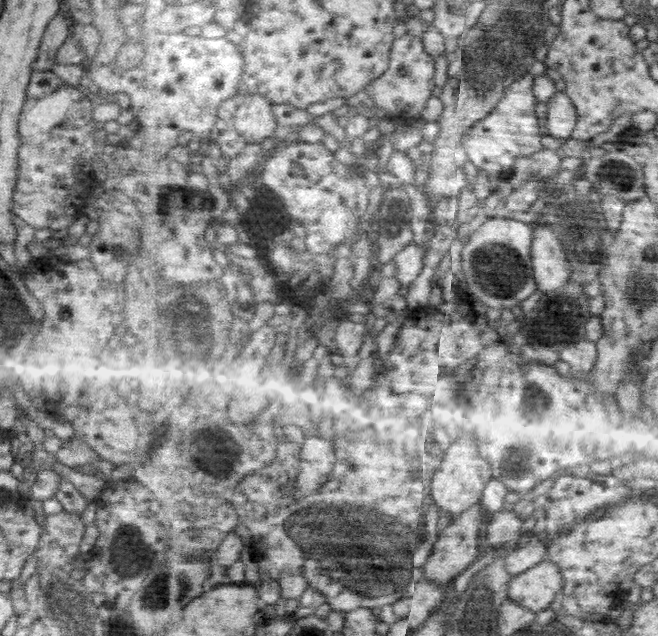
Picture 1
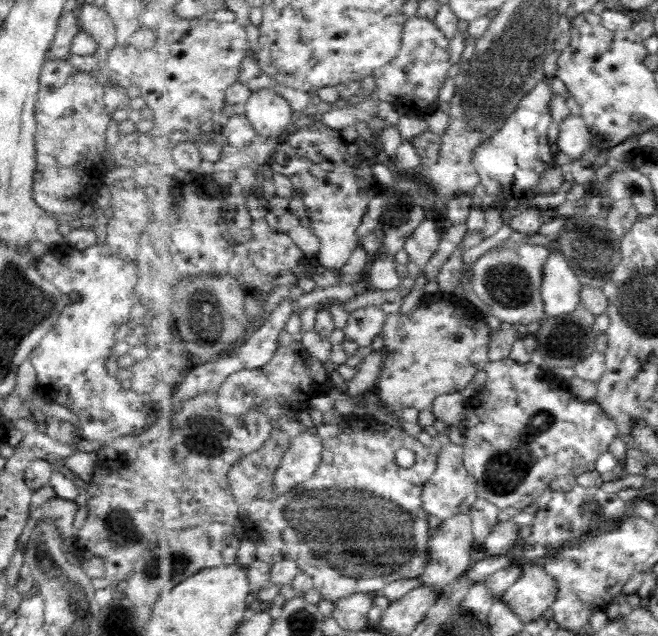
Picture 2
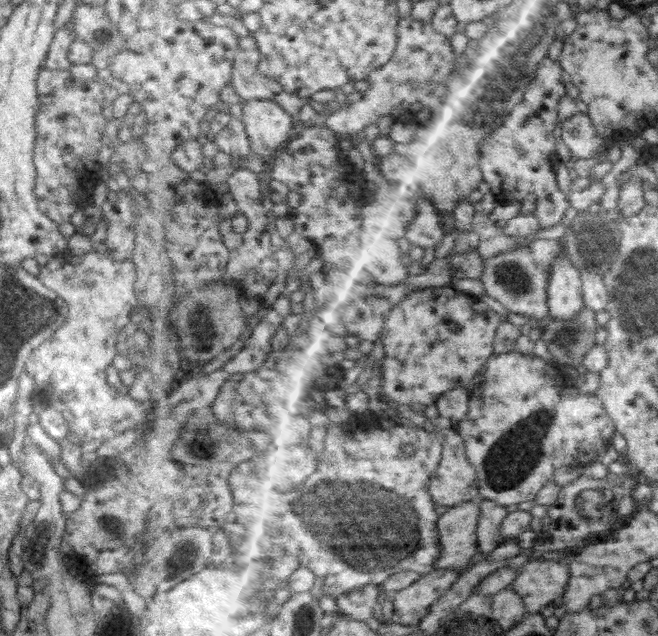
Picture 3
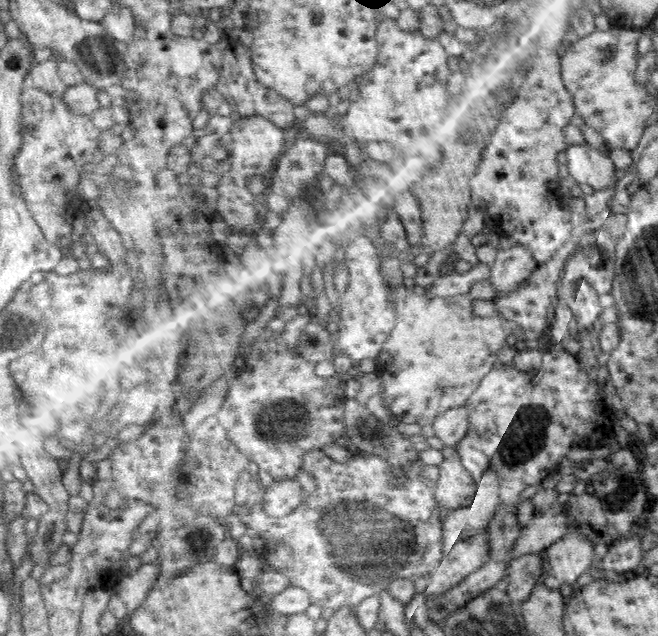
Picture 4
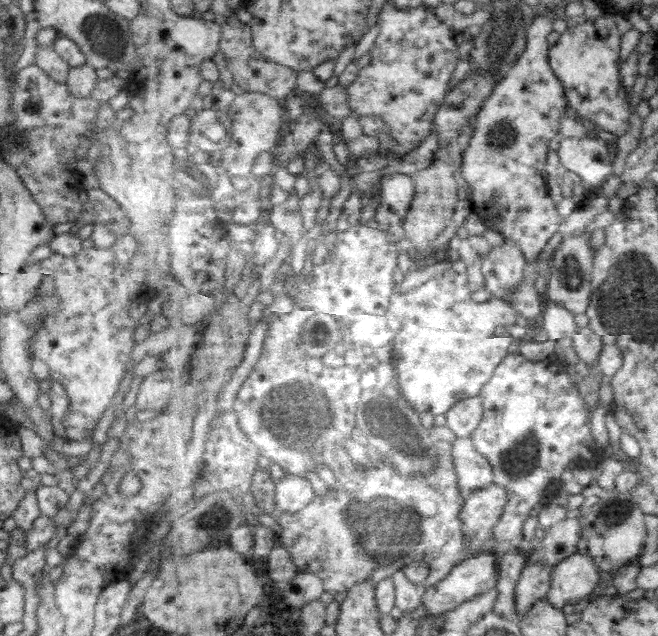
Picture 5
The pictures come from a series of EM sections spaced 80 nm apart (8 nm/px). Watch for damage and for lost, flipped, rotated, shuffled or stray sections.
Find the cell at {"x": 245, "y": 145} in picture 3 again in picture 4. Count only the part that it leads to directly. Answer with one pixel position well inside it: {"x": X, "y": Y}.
{"x": 202, "y": 154}

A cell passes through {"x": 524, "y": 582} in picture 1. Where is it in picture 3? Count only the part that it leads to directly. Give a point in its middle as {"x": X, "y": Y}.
{"x": 542, "y": 583}

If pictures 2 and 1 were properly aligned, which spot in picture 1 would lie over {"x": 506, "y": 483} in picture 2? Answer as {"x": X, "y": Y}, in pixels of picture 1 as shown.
{"x": 519, "y": 469}

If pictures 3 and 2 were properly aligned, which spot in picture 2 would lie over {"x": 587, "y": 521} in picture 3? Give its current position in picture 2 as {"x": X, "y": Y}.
{"x": 584, "y": 527}

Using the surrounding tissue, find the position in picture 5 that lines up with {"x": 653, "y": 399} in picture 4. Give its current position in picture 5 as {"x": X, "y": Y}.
{"x": 653, "y": 422}

